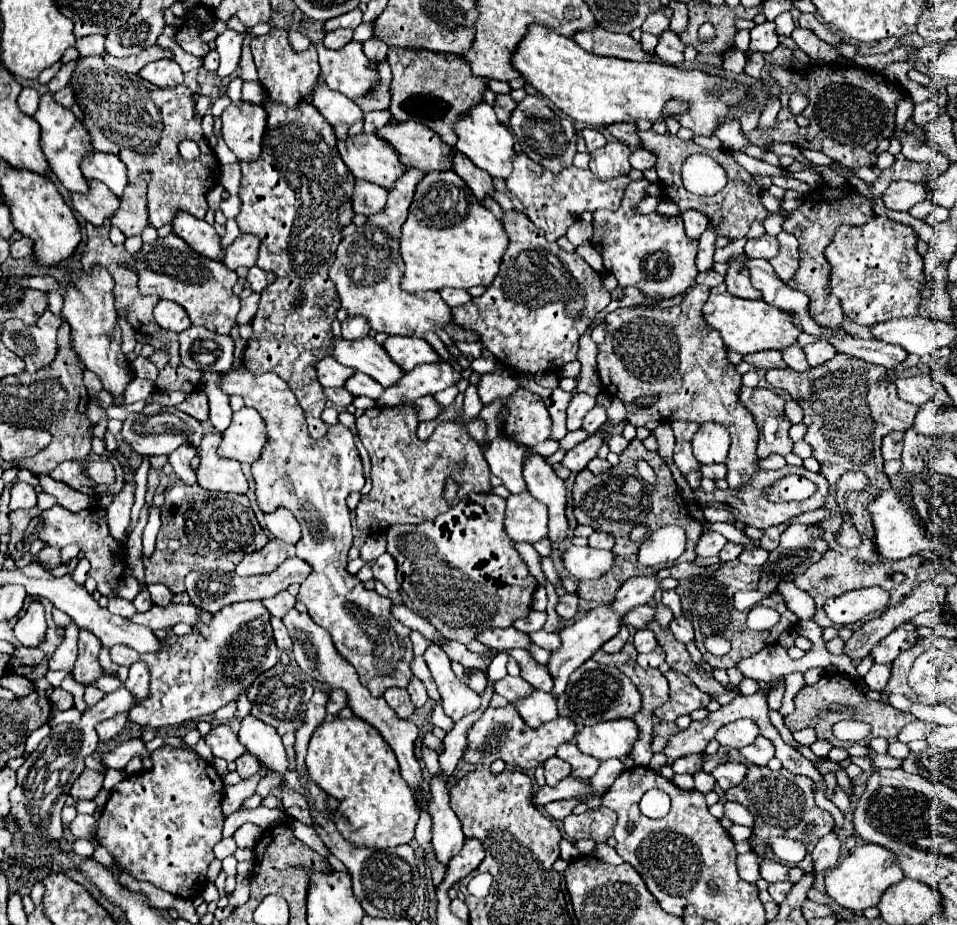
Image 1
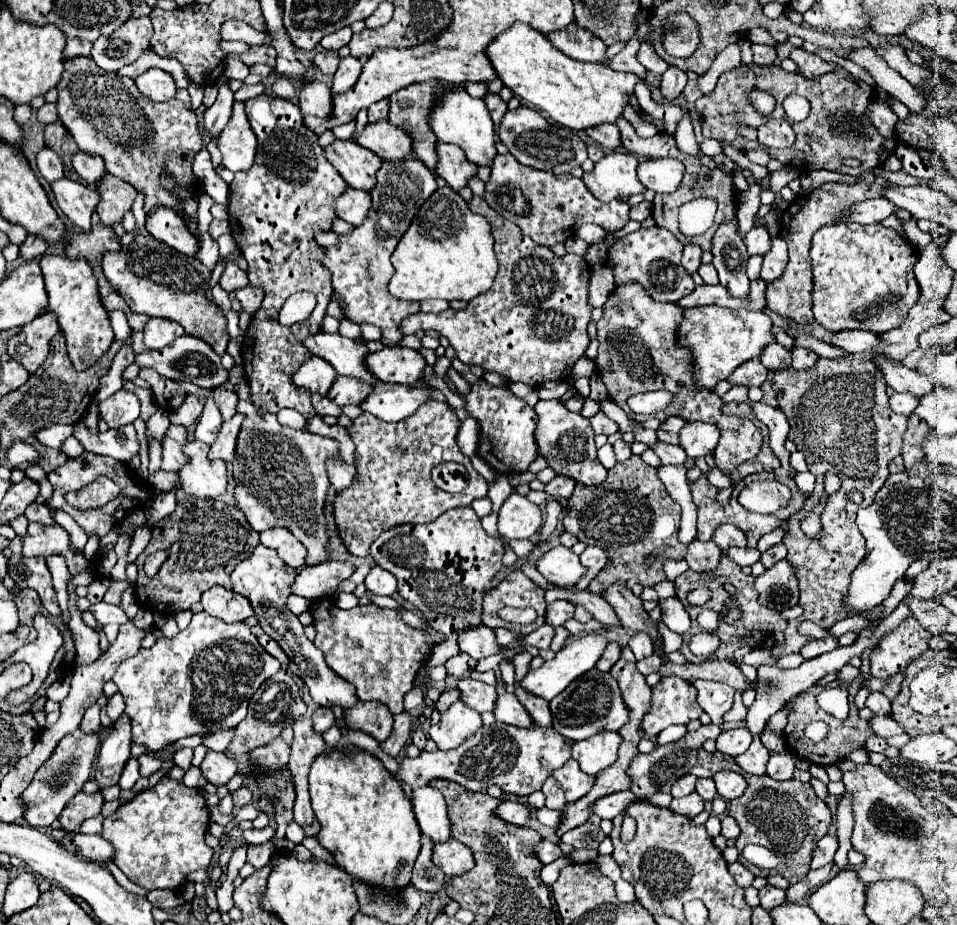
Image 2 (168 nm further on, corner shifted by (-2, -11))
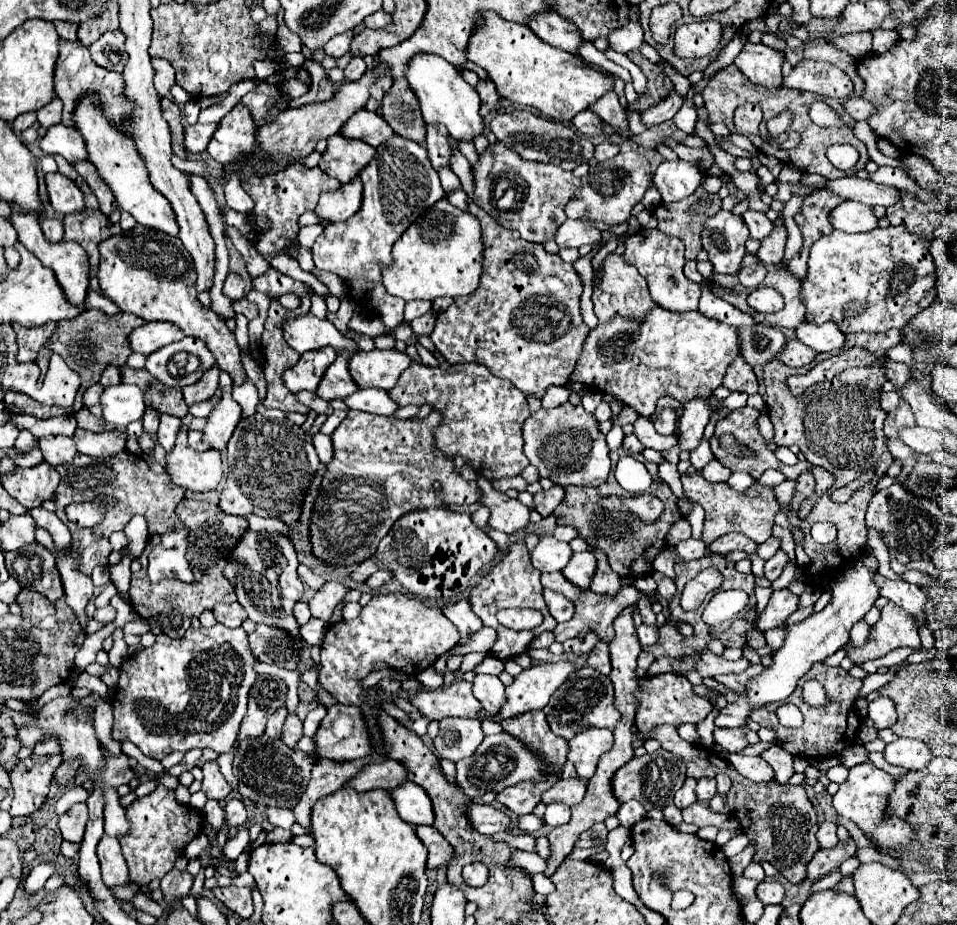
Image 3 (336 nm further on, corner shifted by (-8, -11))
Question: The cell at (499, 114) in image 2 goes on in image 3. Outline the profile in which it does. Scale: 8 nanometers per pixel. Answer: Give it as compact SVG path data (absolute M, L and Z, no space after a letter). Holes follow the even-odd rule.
M481 79L481 81L477 83L475 91L477 91L477 93L479 93L479 97L481 97L479 113L483 113L483 117L485 117L485 115L489 115L489 113L493 113L493 111L495 111L495 105L497 105L497 101L499 101L499 97L497 97L495 87L491 85L491 81Z

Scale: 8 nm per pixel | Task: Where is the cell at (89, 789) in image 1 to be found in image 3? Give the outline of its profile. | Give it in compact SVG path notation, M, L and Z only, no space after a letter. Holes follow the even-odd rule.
M75 803L67 813L59 817L59 831L65 841L79 843L83 841L83 829L87 823L87 805L85 803Z

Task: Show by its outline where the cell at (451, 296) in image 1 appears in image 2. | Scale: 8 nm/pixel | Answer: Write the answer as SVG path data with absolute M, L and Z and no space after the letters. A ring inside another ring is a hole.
M429 299L429 301L421 301L421 311L423 313L441 313L449 309L449 301L445 299Z

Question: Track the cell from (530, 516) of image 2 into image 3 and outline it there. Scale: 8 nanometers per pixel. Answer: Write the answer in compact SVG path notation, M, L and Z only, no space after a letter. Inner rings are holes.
M478 475L477 484L483 494L479 503L489 509L489 525L503 533L515 533L529 523L531 509L519 503L517 499L509 499L505 493L495 491L492 482Z

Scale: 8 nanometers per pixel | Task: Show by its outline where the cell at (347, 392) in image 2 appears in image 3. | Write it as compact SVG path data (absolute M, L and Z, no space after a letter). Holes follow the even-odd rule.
M337 357L327 371L323 373L323 379L319 383L319 389L315 391L321 399L331 401L335 397L345 399L347 395L355 393L359 387L351 381L351 375L347 373L347 361L343 357Z

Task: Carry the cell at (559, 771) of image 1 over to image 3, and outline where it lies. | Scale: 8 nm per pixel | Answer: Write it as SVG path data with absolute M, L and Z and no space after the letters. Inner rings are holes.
M555 803L555 805L549 805L547 811L545 811L545 823L551 825L551 827L557 827L557 825L567 823L569 817L571 817L571 811L569 811L567 805Z

